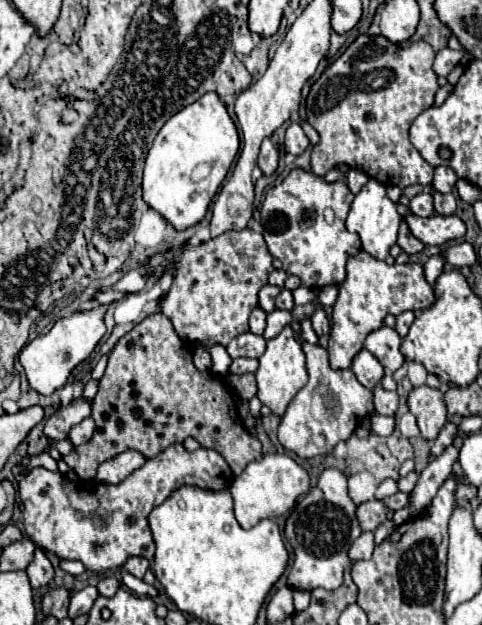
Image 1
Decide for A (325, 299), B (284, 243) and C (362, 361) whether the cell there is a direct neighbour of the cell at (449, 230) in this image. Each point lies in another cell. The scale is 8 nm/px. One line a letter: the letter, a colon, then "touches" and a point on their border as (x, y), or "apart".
A: apart
B: apart
C: apart

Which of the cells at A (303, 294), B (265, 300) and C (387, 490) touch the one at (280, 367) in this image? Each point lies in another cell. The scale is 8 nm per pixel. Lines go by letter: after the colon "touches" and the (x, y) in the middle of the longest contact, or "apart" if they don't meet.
A: apart
B: apart
C: apart

